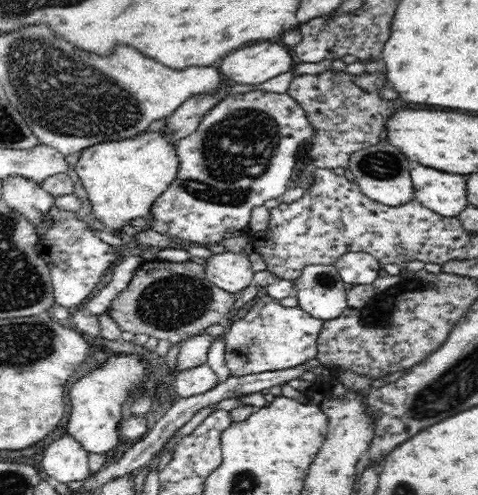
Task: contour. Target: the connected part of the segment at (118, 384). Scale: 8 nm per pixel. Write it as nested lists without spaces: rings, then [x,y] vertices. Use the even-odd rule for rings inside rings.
[[[114,354],[101,368],[80,378],[70,388],[72,409],[66,424],[66,434],[76,439],[89,454],[103,454],[115,449],[123,440],[119,434],[119,424],[130,390],[140,388],[140,382],[146,380],[146,372],[146,362],[140,360],[137,354]]]

